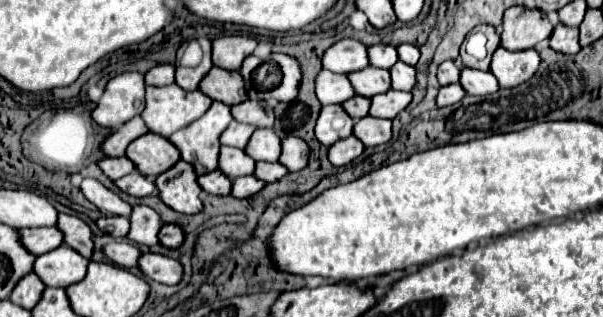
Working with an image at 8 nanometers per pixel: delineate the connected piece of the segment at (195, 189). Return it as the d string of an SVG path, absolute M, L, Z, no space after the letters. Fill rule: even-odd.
M179 160L171 170L155 178L161 200L181 214L197 214L203 210L199 198L201 186L197 182L197 172L185 160Z

